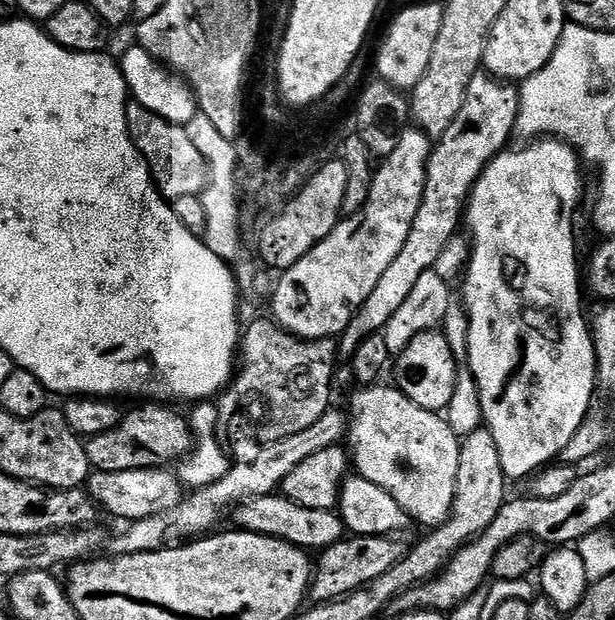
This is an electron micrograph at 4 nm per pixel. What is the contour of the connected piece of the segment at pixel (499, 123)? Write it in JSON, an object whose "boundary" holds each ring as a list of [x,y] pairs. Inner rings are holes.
{"boundary":[[[484,71],[477,72],[471,83],[467,83],[467,95],[463,99],[463,107],[459,107],[459,115],[455,115],[451,127],[436,138],[429,154],[429,166],[425,168],[425,190],[419,211],[415,211],[415,223],[411,223],[407,243],[403,243],[391,267],[387,267],[379,283],[375,283],[375,291],[367,295],[351,323],[347,323],[341,332],[339,353],[342,358],[352,358],[363,339],[384,330],[391,315],[395,315],[395,311],[403,307],[407,295],[411,295],[417,280],[432,270],[435,259],[443,255],[447,243],[458,236],[460,229],[457,228],[462,228],[465,206],[474,183],[480,179],[486,165],[510,144],[509,136],[514,136],[520,102],[521,94],[516,84],[490,77]]]}

